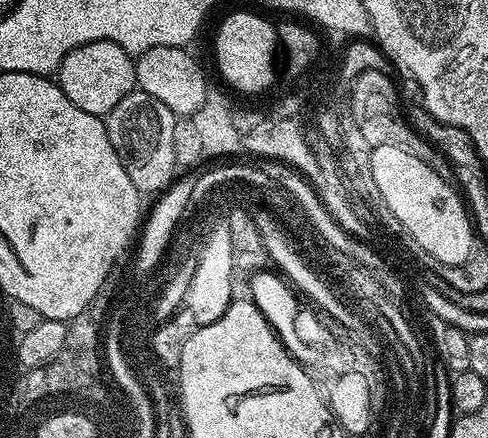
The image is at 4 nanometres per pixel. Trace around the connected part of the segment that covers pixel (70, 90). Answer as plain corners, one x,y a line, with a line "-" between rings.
88,42
76,46
61,61
61,69
55,75
61,91
83,112
91,112
98,116
108,116
137,84
137,67
134,55
129,54
114,42

